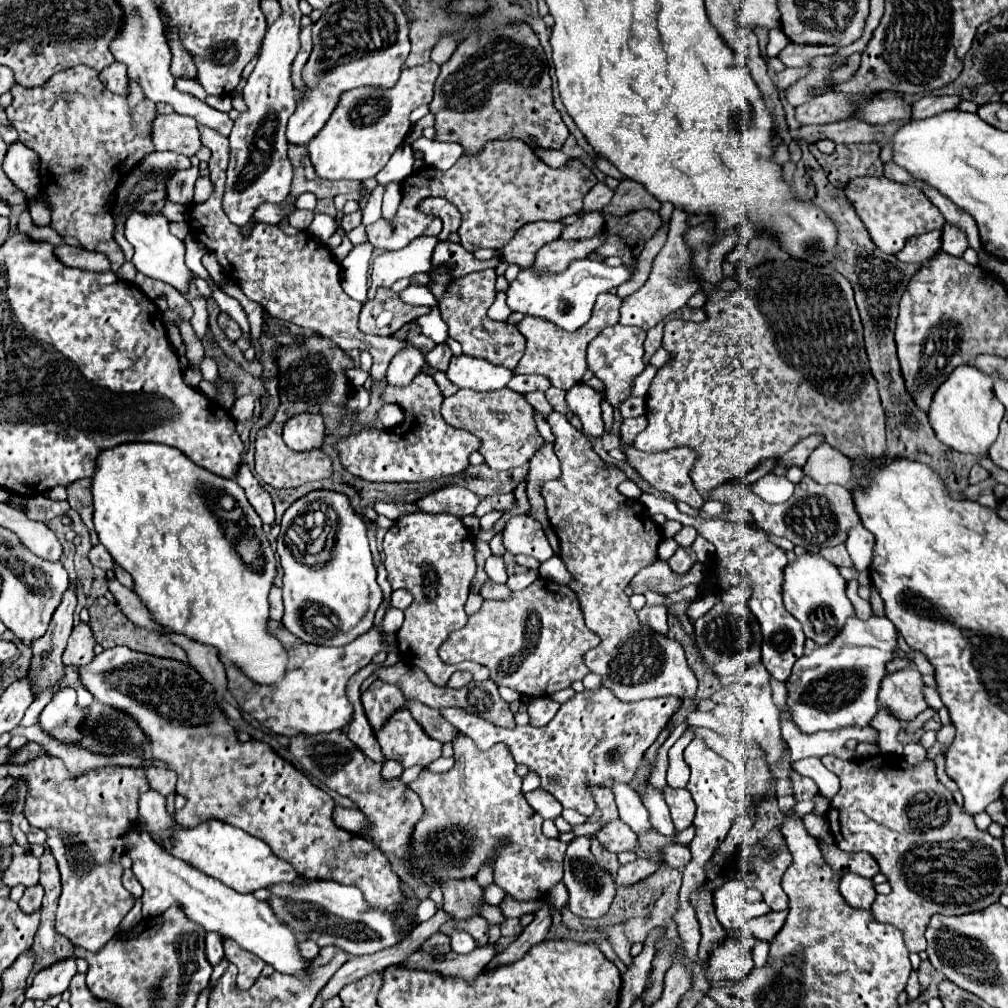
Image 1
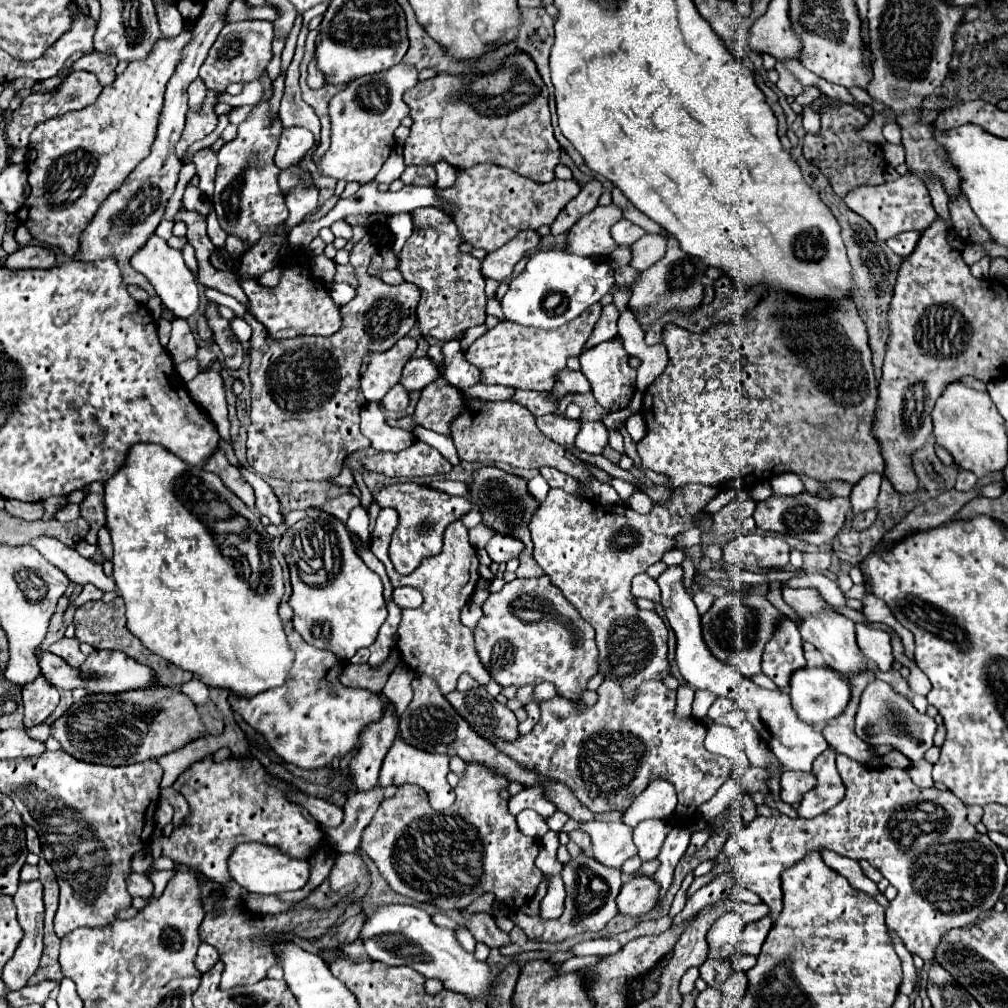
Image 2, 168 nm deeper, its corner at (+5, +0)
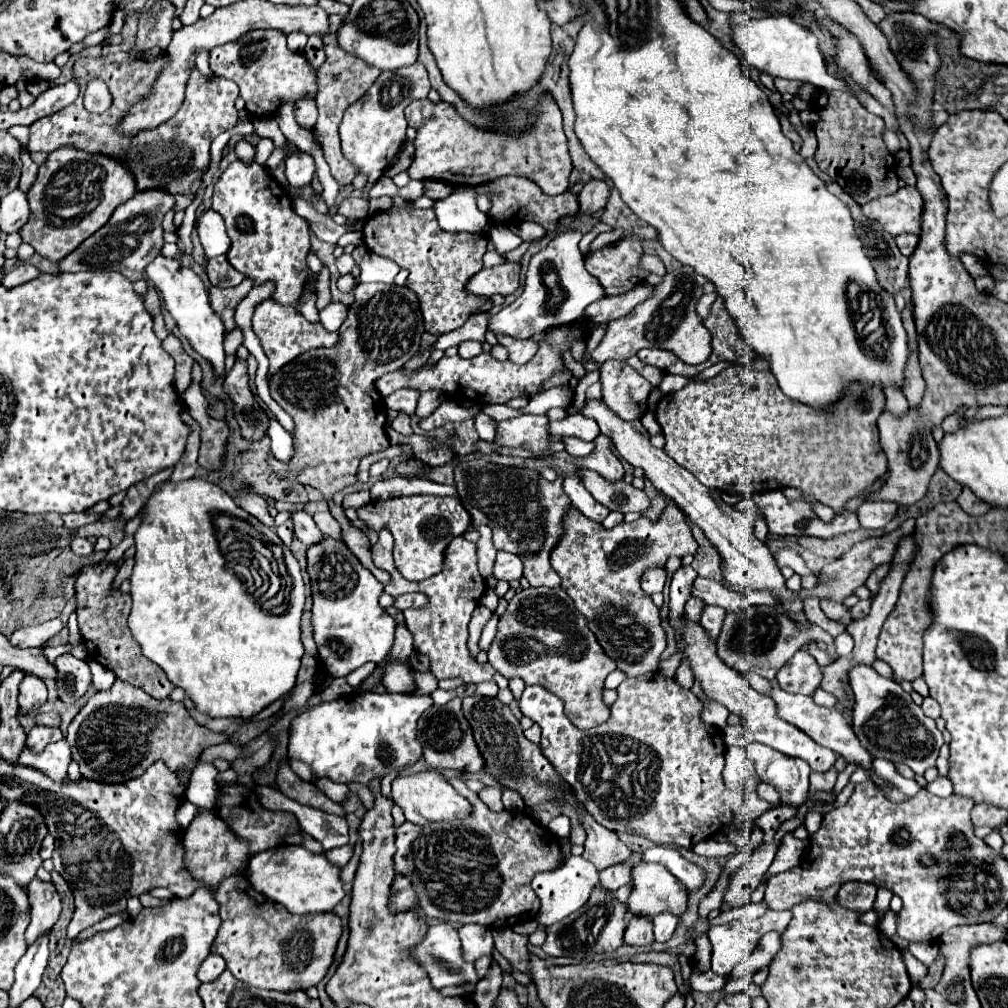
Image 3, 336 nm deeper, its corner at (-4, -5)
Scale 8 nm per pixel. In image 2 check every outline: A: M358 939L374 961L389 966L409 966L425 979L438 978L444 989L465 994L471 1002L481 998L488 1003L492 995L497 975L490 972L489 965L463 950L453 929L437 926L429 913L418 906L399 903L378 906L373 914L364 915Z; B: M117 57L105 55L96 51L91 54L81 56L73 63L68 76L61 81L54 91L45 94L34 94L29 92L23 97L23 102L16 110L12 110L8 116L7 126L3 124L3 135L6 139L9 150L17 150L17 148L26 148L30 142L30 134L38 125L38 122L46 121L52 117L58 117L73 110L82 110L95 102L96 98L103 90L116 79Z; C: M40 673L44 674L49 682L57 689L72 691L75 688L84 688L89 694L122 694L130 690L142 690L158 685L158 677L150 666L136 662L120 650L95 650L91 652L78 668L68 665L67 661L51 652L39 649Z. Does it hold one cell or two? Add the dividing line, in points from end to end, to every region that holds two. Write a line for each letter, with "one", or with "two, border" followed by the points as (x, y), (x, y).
A: one
B: two, border (70, 73), (79, 69), (91, 71), (102, 87)
C: one

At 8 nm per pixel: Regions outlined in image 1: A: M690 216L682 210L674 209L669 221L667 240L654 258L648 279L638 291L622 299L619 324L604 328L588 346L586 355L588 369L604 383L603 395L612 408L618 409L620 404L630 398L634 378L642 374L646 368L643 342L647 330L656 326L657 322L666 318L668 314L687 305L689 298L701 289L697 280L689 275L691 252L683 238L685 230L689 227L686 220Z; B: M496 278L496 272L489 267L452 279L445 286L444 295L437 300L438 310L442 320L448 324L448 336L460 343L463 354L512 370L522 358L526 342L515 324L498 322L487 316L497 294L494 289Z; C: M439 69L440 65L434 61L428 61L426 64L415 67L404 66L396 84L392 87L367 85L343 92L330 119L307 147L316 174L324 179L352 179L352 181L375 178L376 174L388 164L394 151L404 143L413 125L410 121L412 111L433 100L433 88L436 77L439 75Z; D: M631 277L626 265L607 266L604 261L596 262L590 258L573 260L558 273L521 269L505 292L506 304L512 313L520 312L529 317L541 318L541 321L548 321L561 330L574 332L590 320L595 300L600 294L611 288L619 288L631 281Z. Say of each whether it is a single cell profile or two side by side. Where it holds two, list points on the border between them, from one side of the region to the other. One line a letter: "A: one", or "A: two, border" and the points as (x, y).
A: two, border (619, 323), (636, 325), (646, 331)
B: one
C: one
D: one

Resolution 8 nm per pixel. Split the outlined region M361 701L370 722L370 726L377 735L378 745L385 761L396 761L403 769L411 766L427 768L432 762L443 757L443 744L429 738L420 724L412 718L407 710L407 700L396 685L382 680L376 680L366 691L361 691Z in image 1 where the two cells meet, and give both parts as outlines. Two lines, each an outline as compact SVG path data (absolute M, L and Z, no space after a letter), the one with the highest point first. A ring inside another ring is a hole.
M376 680L366 691L361 691L361 701L375 735L387 725L388 719L406 707L407 700L396 685Z
M407 708L398 710L390 719L387 725L379 731L377 735L378 745L385 761L396 761L401 764L403 769L411 766L427 768L432 762L443 757L443 744L432 738L429 738L424 730L421 730L420 724L412 718Z

